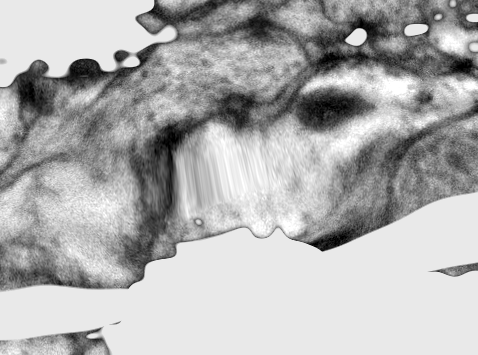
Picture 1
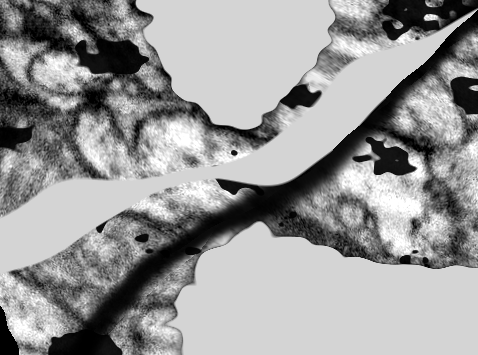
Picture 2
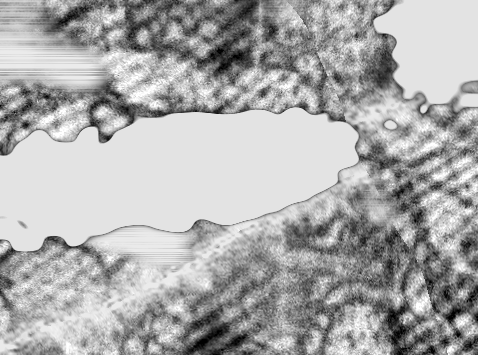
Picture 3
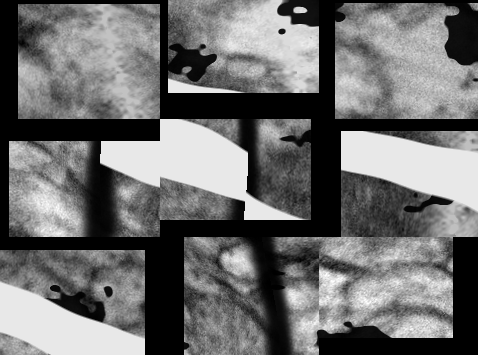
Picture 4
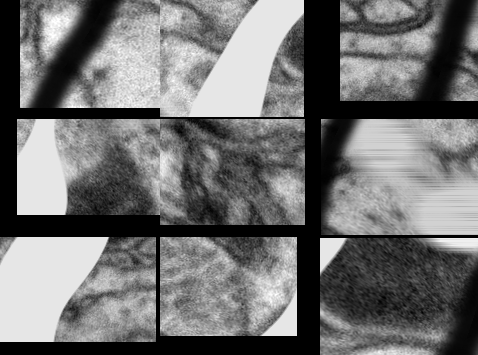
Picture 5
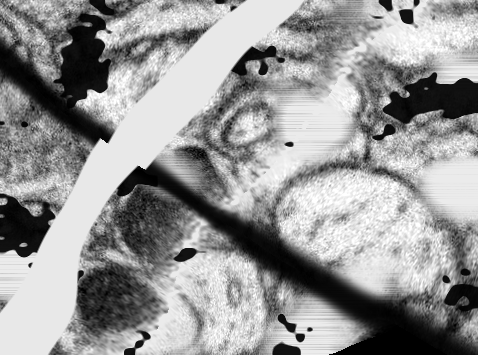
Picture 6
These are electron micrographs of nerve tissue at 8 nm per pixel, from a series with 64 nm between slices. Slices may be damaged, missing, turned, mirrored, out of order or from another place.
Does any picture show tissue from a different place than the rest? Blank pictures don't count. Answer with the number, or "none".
3

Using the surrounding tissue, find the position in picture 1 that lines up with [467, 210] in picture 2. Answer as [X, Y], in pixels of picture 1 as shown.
[120, 236]

